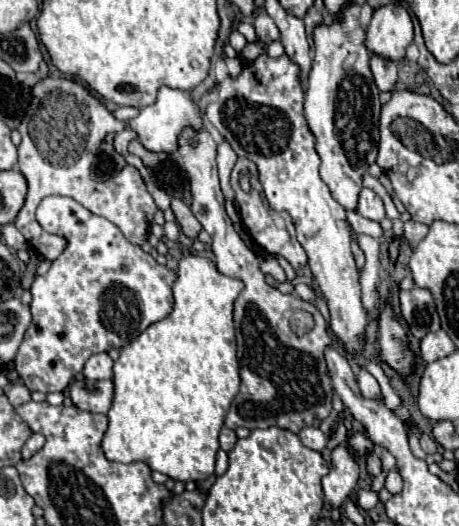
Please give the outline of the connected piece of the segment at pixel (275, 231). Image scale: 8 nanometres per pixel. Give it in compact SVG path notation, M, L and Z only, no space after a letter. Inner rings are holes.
M239 158L233 172L231 172L231 186L235 190L235 202L239 206L239 214L241 214L241 220L245 224L245 228L249 230L251 238L261 246L265 248L269 254L279 254L283 256L295 270L301 270L305 264L307 264L307 254L303 250L303 246L297 242L295 226L292 218L286 212L278 212L269 207L264 195L261 194L259 187L258 170L254 162L247 160L247 158ZM247 170L249 176L251 176L251 192L243 192L241 186L239 186L239 176L241 172Z

